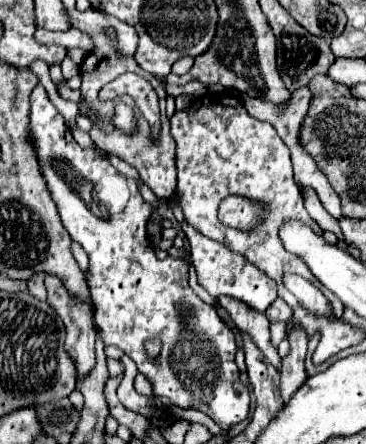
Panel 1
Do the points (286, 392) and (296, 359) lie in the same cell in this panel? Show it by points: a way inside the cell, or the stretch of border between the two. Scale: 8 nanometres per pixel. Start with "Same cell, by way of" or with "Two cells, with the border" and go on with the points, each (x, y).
Same cell, by way of (297, 375)

